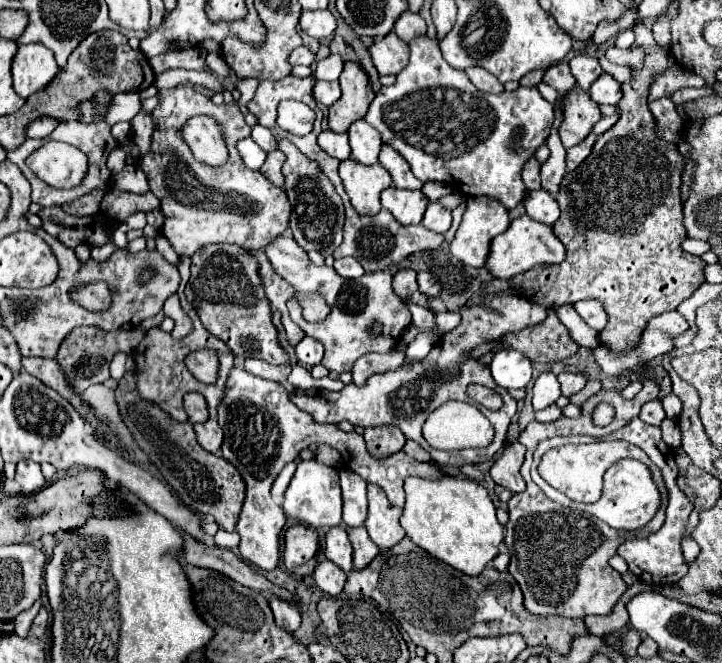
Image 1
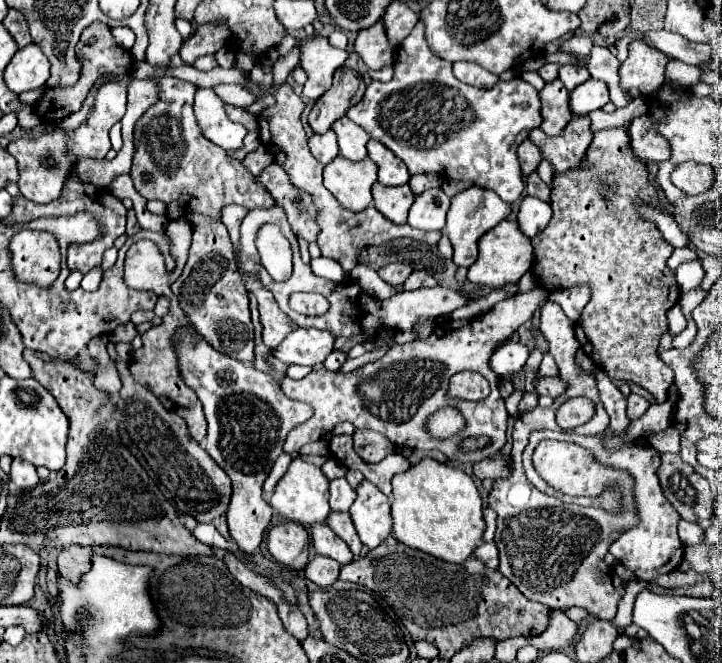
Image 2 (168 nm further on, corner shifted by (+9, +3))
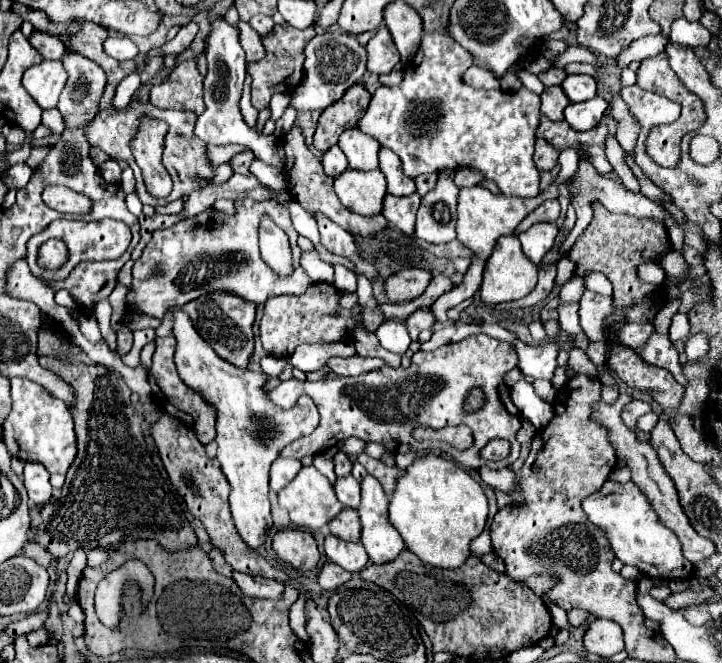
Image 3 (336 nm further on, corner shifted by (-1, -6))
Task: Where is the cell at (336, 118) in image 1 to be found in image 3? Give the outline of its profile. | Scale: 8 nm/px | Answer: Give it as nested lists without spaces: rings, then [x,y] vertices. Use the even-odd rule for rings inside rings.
[[[350,86],[350,90],[346,90],[346,94],[340,100],[336,100],[322,112],[314,134],[314,146],[320,152],[328,152],[338,142],[342,130],[356,128],[358,120],[364,116],[368,108],[368,102],[370,94],[364,86]]]

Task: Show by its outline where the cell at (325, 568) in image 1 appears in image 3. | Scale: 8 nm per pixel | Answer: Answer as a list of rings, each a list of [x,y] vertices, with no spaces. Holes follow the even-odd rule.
[[[326,562],[318,574],[318,584],[328,590],[328,592],[334,592],[338,586],[342,586],[344,582],[348,582],[352,578],[350,572],[346,572],[344,568],[340,568],[338,564],[334,562]]]

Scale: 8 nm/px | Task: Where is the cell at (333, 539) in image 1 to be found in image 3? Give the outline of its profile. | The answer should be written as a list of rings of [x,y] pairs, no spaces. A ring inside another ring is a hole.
[[[328,534],[324,540],[324,552],[330,562],[340,564],[348,572],[360,572],[362,568],[366,568],[368,562],[362,542],[346,542],[332,534]]]

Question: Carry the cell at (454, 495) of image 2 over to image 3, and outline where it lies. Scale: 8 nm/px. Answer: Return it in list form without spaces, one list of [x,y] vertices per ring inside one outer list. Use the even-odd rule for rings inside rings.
[[[424,454],[404,470],[404,474],[396,480],[396,488],[388,506],[388,520],[400,532],[406,546],[422,562],[436,568],[460,568],[460,564],[464,564],[466,558],[470,556],[470,542],[484,530],[486,518],[488,500],[482,486],[456,462],[436,454]]]

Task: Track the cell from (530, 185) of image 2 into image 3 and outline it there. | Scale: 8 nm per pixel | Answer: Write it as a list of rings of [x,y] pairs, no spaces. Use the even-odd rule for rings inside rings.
[[[546,200],[544,204],[540,204],[532,214],[528,214],[516,228],[514,234],[520,234],[524,232],[526,228],[530,228],[532,224],[538,224],[538,222],[556,222],[560,218],[560,202],[558,200]]]

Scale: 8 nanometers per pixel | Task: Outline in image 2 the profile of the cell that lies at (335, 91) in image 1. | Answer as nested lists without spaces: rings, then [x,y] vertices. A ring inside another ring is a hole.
[[[286,35],[286,39],[276,49],[284,53],[284,49],[292,49],[292,47],[300,47],[300,63],[308,73],[304,95],[310,99],[320,99],[332,87],[332,75],[338,67],[344,65],[348,53],[330,47],[326,37],[296,41],[290,35]]]

